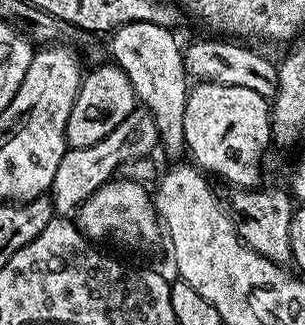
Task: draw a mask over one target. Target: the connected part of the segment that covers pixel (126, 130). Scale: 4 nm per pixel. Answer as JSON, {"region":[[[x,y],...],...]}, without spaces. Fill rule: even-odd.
{"region":[[[137,109],[114,129],[114,133],[106,133],[102,141],[85,147],[68,147],[62,161],[55,170],[50,198],[52,210],[57,216],[68,217],[79,211],[80,207],[95,191],[107,183],[119,172],[123,163],[151,156],[157,150],[160,134],[156,128],[154,117],[147,109]]]}

